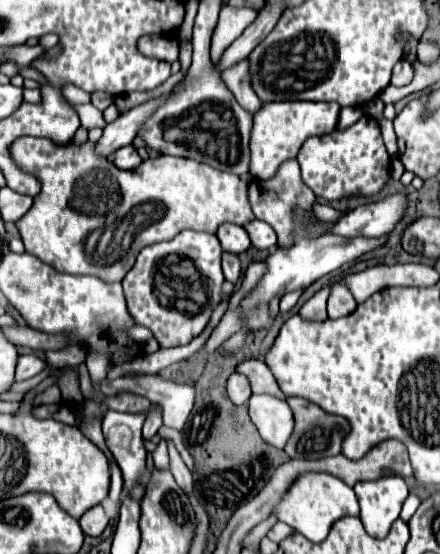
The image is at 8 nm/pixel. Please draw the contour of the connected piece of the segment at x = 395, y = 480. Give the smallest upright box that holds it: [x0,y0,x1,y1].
[355,476,408,538]

